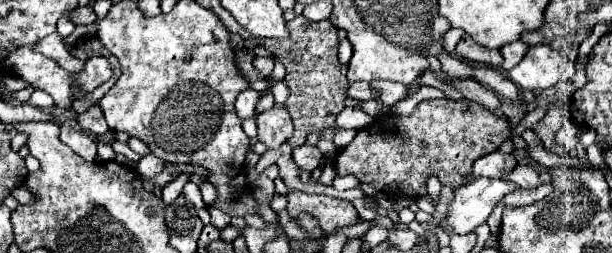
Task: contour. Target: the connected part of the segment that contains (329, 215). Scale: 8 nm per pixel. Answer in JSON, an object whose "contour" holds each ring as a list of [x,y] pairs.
{"contour":[[[289,189],[287,199],[289,199],[287,211],[291,217],[297,219],[299,213],[311,213],[319,221],[319,225],[325,233],[333,233],[335,229],[353,225],[359,219],[359,215],[351,203],[337,201],[327,195],[309,195],[303,191]]]}

